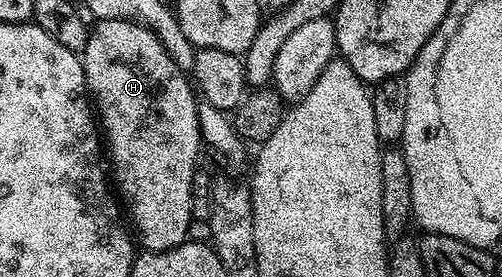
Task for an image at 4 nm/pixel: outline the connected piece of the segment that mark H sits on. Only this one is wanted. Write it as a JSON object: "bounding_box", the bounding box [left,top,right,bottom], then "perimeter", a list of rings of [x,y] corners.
{"bounding_box":[80,19,203,253],"perimeter":[[[120,19],[99,20],[95,25],[98,26],[90,29],[90,38],[86,40],[86,47],[80,54],[82,70],[86,73],[86,88],[100,114],[100,129],[108,150],[108,165],[112,170],[113,180],[114,177],[118,180],[117,192],[120,197],[122,192],[121,200],[124,202],[129,224],[140,245],[142,240],[143,250],[159,253],[187,240],[191,220],[192,179],[195,169],[200,165],[198,149],[203,148],[198,122],[200,101],[192,88],[191,78],[178,69],[176,63],[172,63],[168,51],[147,25]]]}

